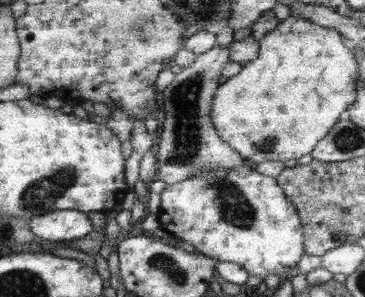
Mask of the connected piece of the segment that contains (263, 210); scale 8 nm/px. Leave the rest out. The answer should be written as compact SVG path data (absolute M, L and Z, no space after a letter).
M251 164L234 168L204 168L184 182L166 186L162 191L158 219L160 226L173 235L192 244L195 251L216 260L240 264L250 275L264 279L274 273L288 278L288 270L298 266L307 253L303 221L296 204L284 193L277 178L256 171Z

